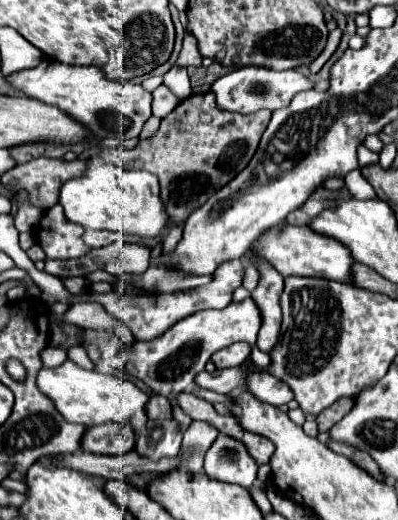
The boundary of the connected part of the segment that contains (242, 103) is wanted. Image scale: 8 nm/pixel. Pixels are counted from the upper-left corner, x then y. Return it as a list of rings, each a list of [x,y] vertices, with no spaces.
[[[240,67],[230,71],[228,75],[216,79],[212,83],[212,91],[216,95],[216,101],[222,109],[226,111],[236,111],[236,113],[254,113],[258,109],[284,109],[286,105],[290,105],[292,97],[300,91],[310,91],[314,89],[314,83],[310,79],[306,79],[304,75],[300,75],[298,71],[272,71],[272,69],[264,69],[264,67]]]

